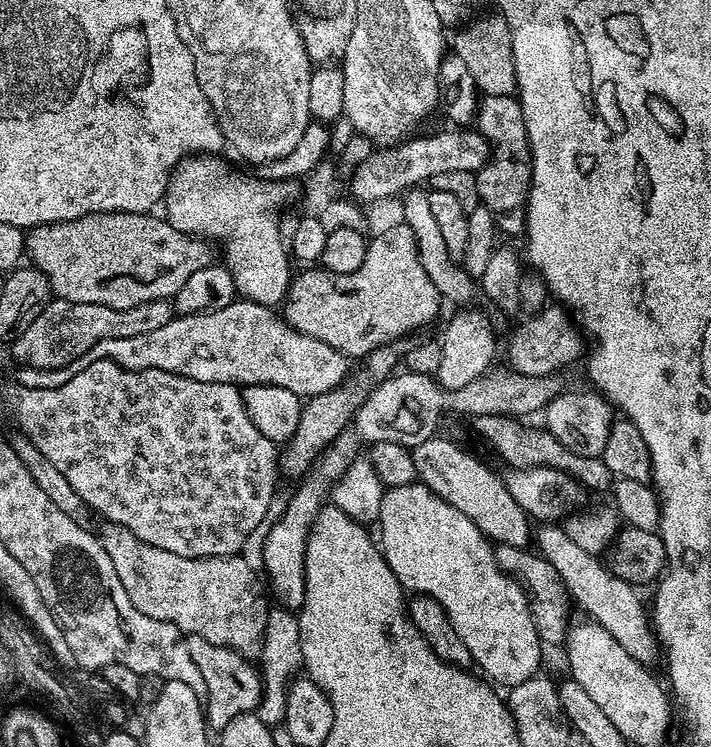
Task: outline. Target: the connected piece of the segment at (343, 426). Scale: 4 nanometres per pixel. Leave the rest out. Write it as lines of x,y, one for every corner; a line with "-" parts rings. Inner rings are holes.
415,335
401,336
398,340
391,340
388,344
382,344
375,348
368,356
363,357
360,369
353,371
334,390
326,390
317,396
307,397
303,401
303,408
298,418
297,429
293,436
283,443
278,452
278,468
281,473
300,478
311,467
313,461
320,453
335,442
339,436
349,431
350,425
357,419
360,407
366,402
368,395
380,387
397,371
402,357
418,343
-
397,364
397,368
396,368
-
348,423
349,428
348,428
-
284,471
284,472
283,472

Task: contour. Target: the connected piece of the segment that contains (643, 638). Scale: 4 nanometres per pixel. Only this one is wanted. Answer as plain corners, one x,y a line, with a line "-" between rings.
548,522
537,527
534,532
534,544
537,544
535,547
539,554
554,566
558,578
569,594
571,603
575,607
577,604
588,615
585,617
603,626
616,639
618,646
622,646
622,650
630,654
630,658
645,666
652,666
655,660
661,659
662,649
656,640
656,633
651,628
646,604
640,601
640,596
636,593
639,591
633,585
613,575
601,561
599,564
596,561
599,559
593,553
582,550
582,546
574,543
564,533
563,527
555,523

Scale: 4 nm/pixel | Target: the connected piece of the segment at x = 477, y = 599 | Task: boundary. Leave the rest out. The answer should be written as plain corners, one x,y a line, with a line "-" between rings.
413,482
387,489
383,493
378,528
378,547
401,588
412,594
429,596
441,604
454,634
458,634
466,650
470,650
473,665
477,669
480,667
479,671
493,685
505,684
505,689
511,690
541,671
542,641
532,622
525,590
511,575
499,568
493,547
480,533
478,526
466,518
466,514
454,510
454,506
436,497
425,484

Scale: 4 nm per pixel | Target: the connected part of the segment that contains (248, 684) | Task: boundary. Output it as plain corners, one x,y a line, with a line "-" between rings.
188,636
190,658
194,658
194,666
198,666
202,674
202,682
206,682
206,690
202,697
204,718
212,730
221,730
238,714
255,713
261,697
261,673
251,668
245,657
239,656
233,648
214,646
201,636

